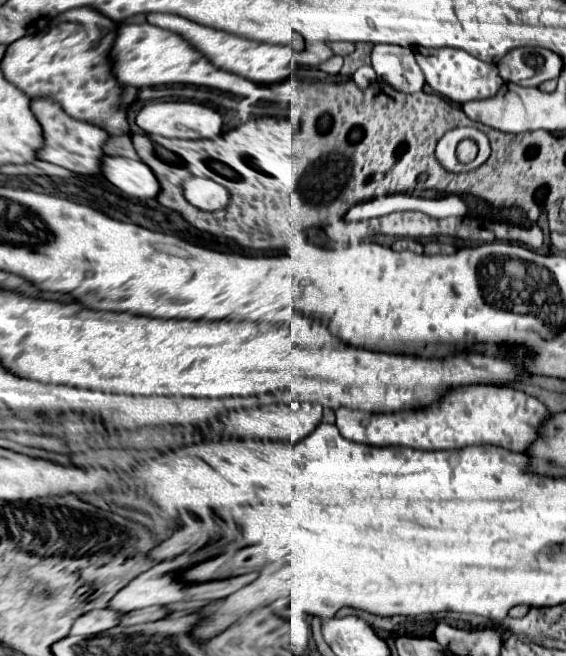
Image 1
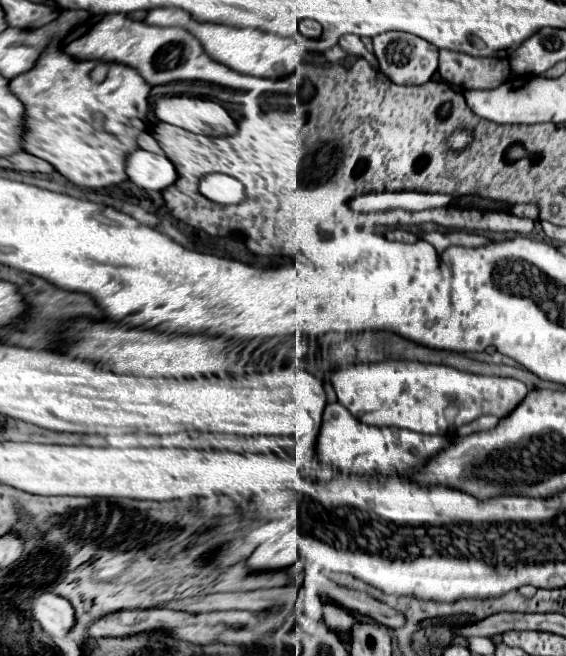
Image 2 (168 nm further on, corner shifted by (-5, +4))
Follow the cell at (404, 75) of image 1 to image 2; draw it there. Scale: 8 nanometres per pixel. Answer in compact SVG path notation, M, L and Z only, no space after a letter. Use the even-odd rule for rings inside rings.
M386 32L374 38L374 54L378 58L380 70L396 84L424 84L432 78L438 68L438 48L426 40L406 34L406 32Z

